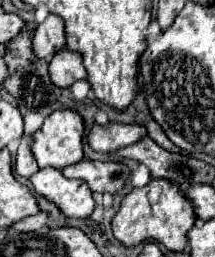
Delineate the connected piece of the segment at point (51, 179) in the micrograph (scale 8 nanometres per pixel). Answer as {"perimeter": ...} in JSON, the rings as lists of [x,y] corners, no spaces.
{"perimeter":[[[40,168],[30,178],[34,190],[52,202],[68,216],[68,218],[88,218],[94,210],[92,192],[80,180],[68,180],[60,170]]]}

